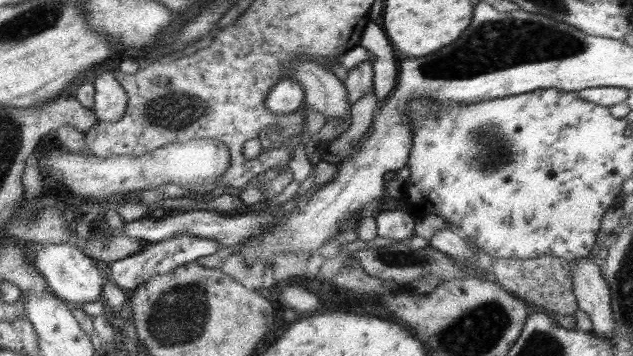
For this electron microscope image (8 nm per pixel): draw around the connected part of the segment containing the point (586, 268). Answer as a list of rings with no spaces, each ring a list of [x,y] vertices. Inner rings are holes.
[[[587,257],[572,260],[571,267],[577,307],[591,318],[590,332],[607,337],[615,335],[610,287],[602,276],[601,265]]]

